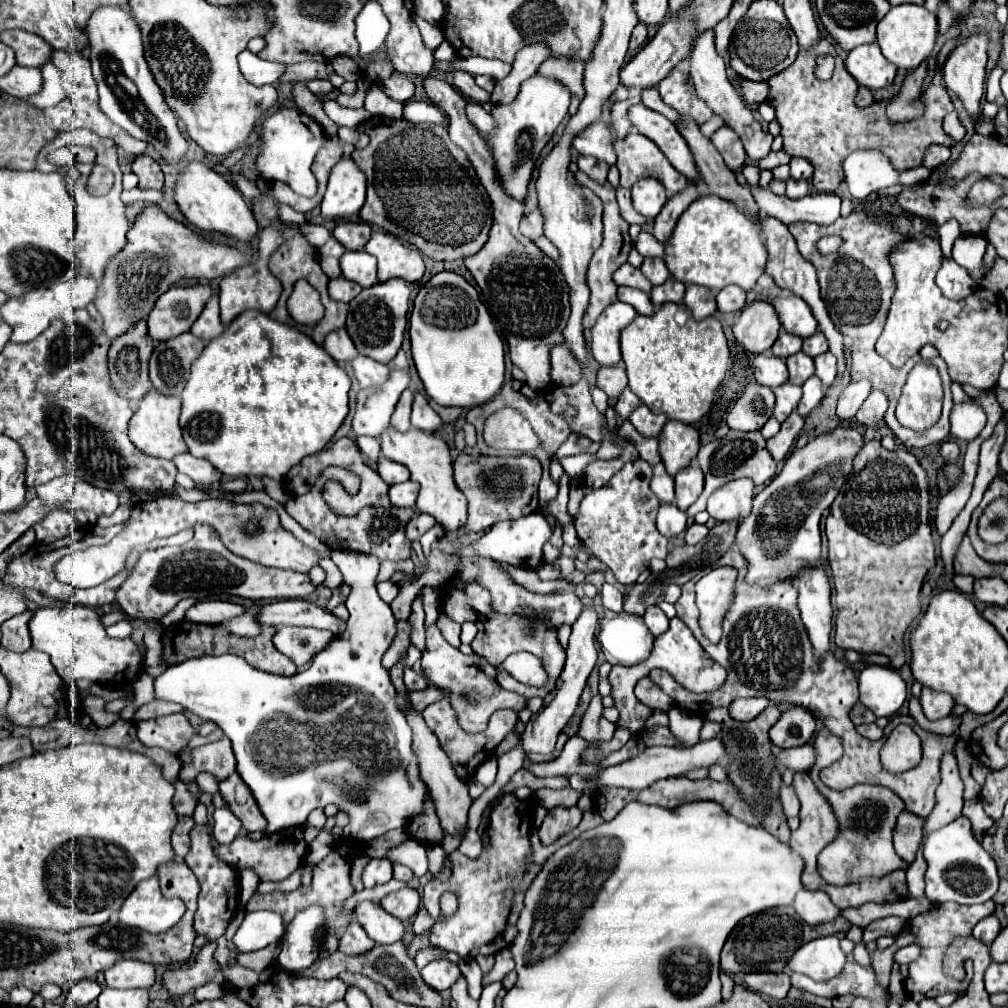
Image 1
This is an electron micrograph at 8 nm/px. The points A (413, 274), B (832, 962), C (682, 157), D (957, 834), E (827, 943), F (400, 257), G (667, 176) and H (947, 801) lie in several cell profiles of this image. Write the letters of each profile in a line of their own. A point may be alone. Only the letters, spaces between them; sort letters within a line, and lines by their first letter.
A F
B E
C
D
G
H

